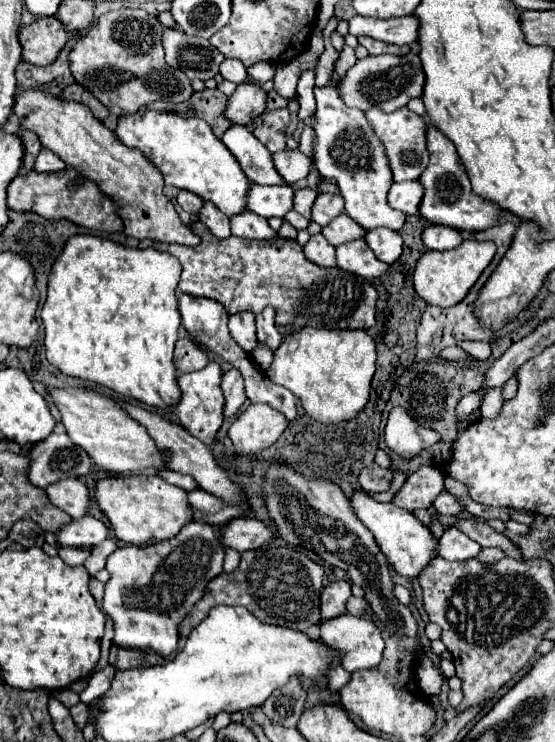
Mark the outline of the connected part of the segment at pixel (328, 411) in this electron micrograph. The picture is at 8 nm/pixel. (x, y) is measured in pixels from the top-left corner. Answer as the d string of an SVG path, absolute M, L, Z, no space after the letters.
M302 328L284 338L280 348L274 352L266 376L296 394L310 418L322 424L338 424L354 418L366 406L374 370L376 346L364 330Z

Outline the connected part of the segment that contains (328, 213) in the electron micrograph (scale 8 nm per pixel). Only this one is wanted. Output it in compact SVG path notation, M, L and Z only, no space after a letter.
M318 194L312 206L312 220L322 228L328 226L336 216L344 212L344 200L336 194Z

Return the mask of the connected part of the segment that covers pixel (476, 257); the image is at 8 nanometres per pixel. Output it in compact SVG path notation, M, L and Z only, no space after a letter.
M474 238L464 240L460 246L456 246L452 250L444 250L444 252L428 250L416 264L414 290L424 302L428 302L432 306L448 308L452 304L458 304L460 300L464 300L464 296L476 284L476 280L480 278L484 268L492 262L494 254L496 254L494 242L478 242Z

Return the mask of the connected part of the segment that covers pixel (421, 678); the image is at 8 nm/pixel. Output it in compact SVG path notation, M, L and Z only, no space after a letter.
M422 656L416 674L418 674L418 686L420 686L420 690L424 694L430 694L430 696L438 696L440 694L444 676L442 676L440 668L434 666L434 662L428 656Z

